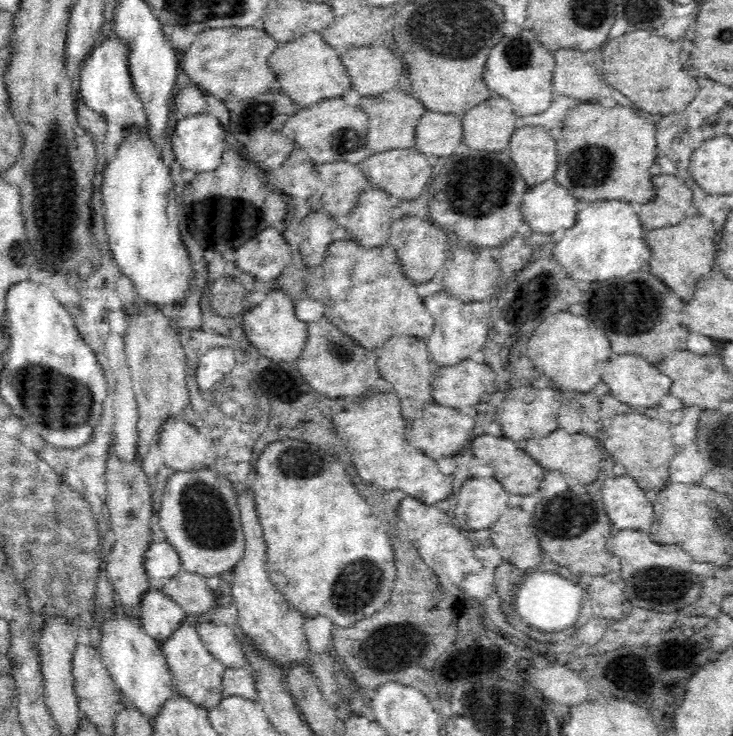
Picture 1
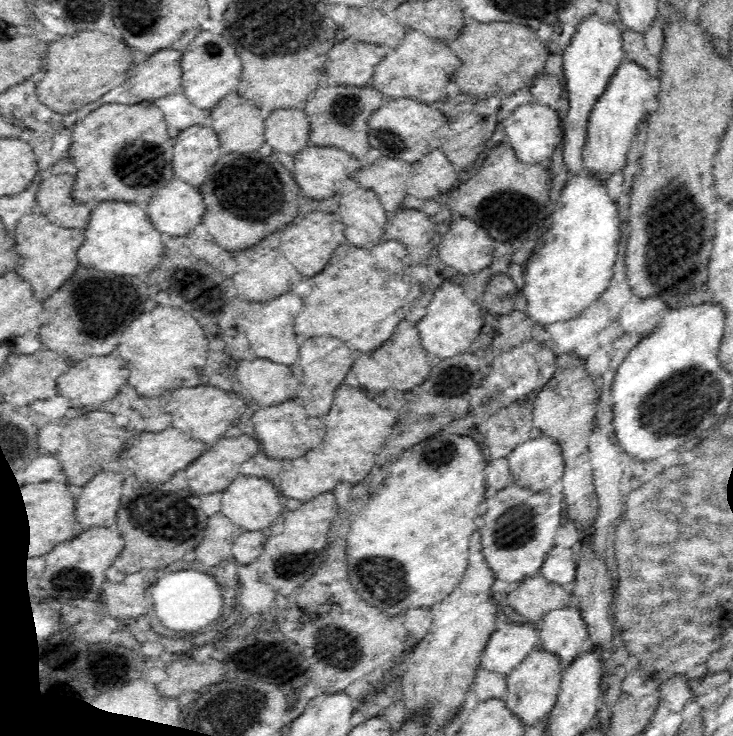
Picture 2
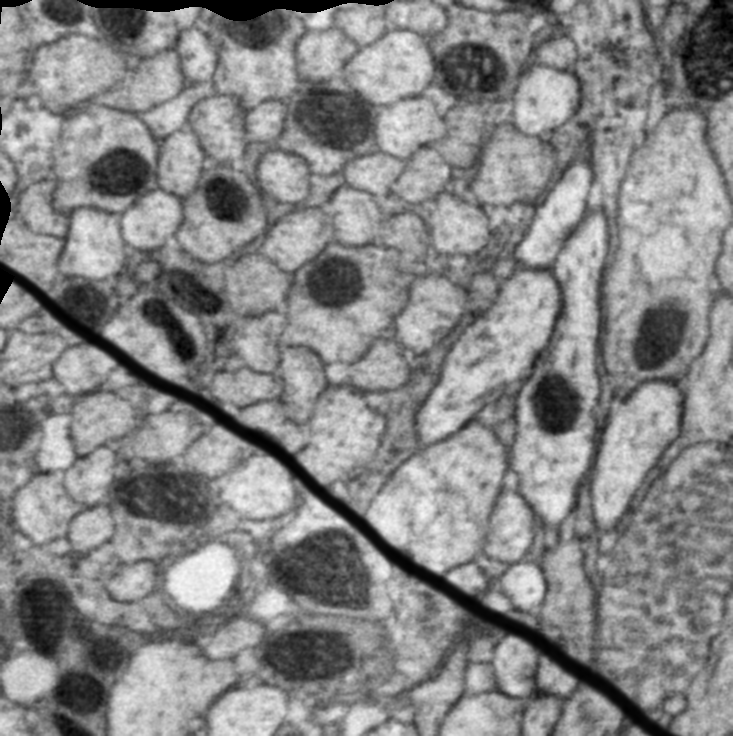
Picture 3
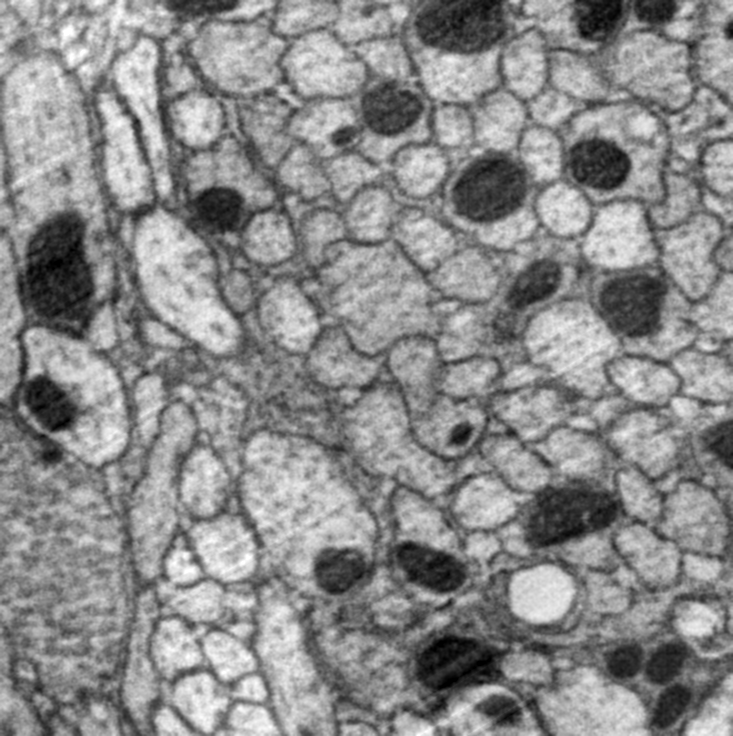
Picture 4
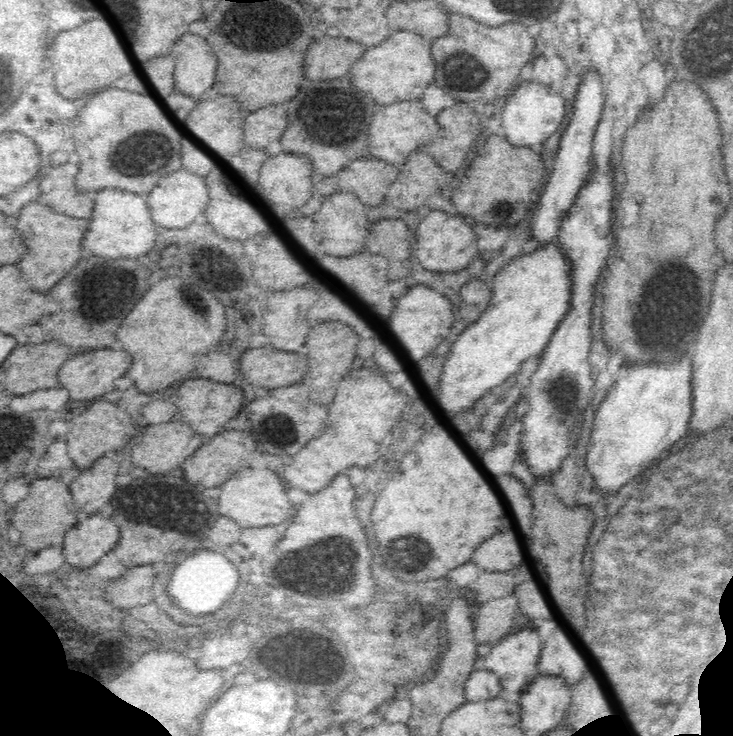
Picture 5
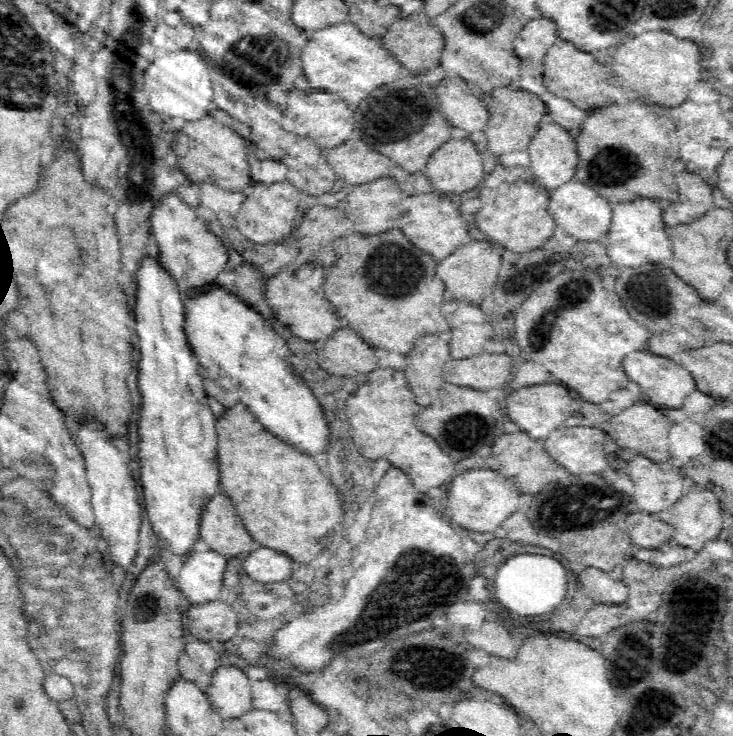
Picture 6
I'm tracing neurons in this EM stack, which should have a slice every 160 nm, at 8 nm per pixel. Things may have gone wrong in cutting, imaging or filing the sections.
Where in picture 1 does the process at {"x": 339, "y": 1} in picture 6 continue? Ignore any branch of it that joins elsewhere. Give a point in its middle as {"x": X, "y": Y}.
{"x": 288, "y": 19}

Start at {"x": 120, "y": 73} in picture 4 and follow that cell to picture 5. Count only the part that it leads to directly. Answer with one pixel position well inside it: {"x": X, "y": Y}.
{"x": 572, "y": 165}

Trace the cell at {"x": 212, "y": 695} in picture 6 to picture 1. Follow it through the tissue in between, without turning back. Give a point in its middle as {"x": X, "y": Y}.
{"x": 218, "y": 639}

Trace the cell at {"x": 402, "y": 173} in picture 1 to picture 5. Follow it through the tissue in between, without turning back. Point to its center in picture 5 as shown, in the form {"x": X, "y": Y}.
{"x": 287, "y": 182}

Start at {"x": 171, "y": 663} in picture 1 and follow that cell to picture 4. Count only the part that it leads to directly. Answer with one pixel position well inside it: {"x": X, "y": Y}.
{"x": 202, "y": 703}

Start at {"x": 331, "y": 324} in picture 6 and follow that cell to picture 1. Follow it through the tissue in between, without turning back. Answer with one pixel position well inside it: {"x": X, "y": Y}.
{"x": 274, "y": 328}

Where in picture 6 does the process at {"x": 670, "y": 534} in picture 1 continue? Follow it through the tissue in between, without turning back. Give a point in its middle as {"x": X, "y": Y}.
{"x": 697, "y": 518}

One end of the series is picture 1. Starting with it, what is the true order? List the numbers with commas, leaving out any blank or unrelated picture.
1, 2, 4, 5, 3, 6

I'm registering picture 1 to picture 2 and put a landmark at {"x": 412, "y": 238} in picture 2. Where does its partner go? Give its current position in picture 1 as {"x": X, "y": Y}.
{"x": 320, "y": 238}

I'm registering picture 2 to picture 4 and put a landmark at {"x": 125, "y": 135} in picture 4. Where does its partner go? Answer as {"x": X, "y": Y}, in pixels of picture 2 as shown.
{"x": 607, "y": 135}

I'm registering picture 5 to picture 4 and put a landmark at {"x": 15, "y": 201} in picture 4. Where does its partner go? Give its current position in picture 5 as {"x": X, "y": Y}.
{"x": 712, "y": 205}

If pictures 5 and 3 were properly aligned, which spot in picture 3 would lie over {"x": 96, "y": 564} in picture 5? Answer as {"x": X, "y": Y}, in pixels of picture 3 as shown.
{"x": 96, "y": 560}

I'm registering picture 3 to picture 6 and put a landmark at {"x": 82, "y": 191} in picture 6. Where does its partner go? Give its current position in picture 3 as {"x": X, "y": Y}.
{"x": 648, "y": 194}

